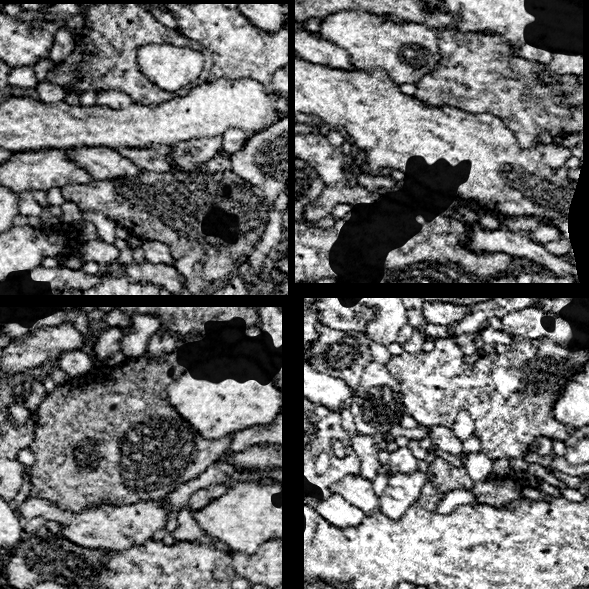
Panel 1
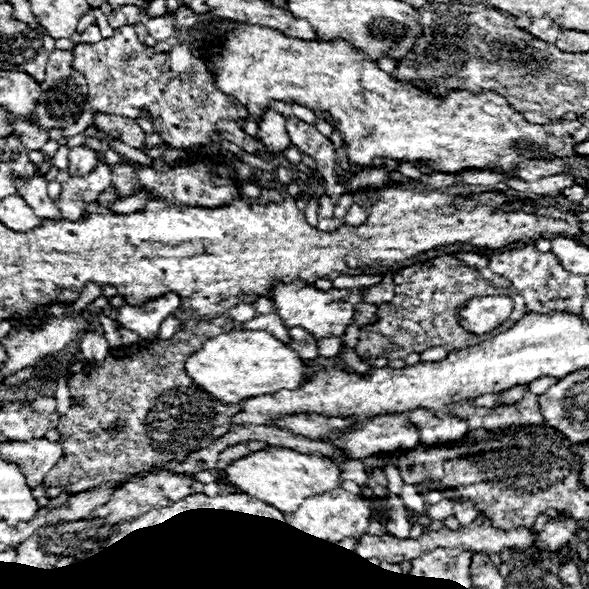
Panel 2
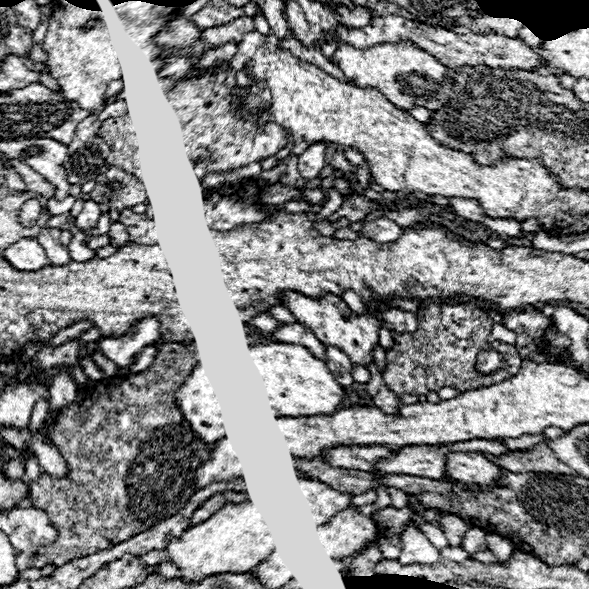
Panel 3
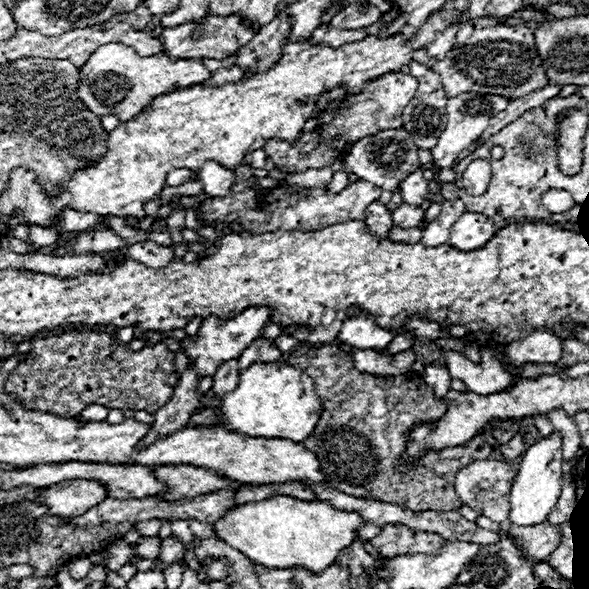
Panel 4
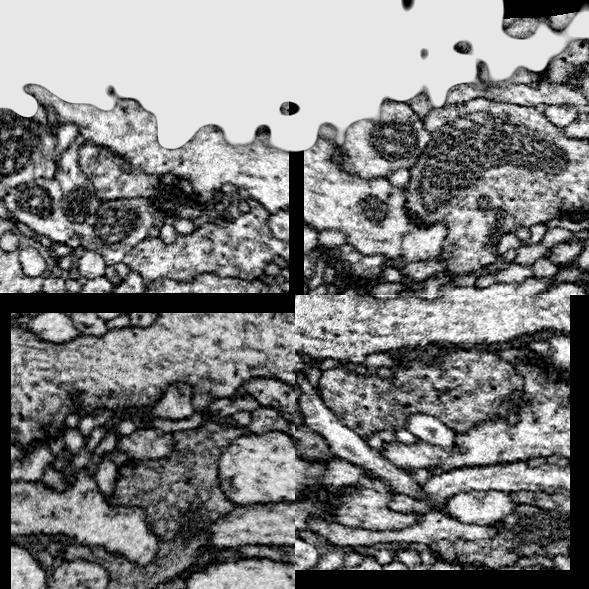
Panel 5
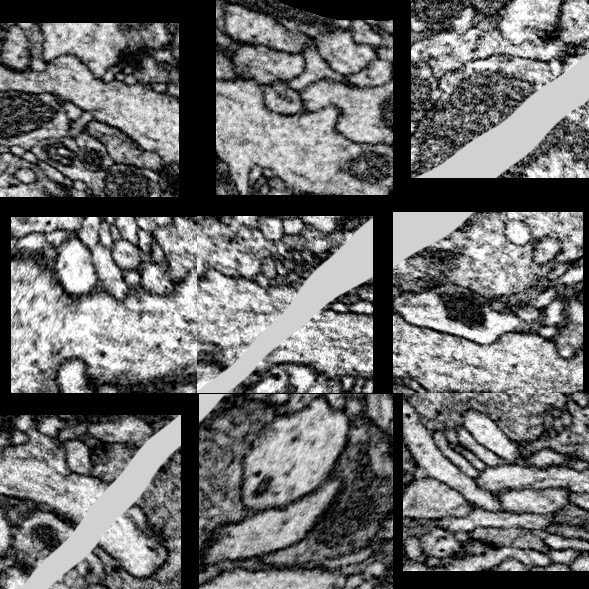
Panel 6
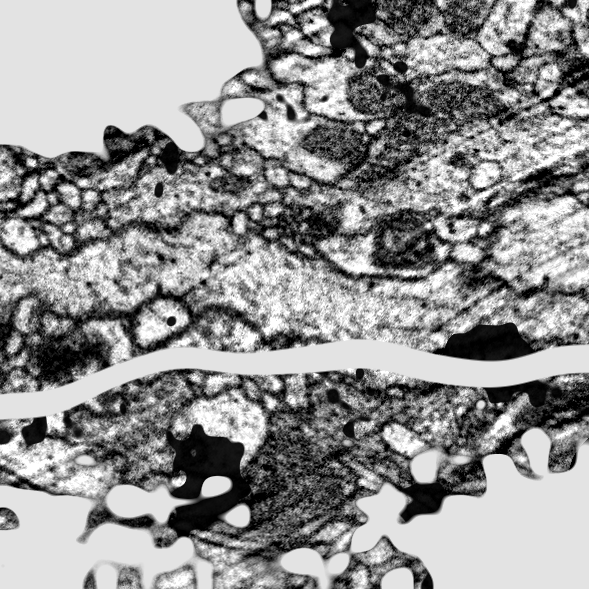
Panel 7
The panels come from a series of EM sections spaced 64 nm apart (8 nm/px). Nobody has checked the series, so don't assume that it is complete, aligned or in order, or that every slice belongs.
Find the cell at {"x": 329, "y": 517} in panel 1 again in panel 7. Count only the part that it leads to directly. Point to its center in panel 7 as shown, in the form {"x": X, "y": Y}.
{"x": 17, "y": 234}

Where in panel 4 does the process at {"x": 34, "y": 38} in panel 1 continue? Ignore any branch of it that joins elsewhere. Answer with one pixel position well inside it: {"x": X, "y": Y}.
{"x": 218, "y": 342}

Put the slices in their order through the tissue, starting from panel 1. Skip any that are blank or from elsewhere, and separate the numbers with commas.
1, 2, 3, 4, 5, 6, 7

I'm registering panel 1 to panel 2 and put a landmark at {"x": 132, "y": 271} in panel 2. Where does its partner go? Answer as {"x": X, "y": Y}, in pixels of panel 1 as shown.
{"x": 437, "y": 574}

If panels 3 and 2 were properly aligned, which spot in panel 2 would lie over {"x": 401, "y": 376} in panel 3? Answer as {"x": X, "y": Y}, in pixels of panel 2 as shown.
{"x": 377, "y": 342}

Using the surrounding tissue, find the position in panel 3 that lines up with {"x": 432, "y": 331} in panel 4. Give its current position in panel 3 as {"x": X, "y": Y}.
{"x": 63, "y": 346}

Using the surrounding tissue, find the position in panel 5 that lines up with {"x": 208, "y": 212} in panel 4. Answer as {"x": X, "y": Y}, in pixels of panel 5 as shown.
{"x": 308, "y": 269}

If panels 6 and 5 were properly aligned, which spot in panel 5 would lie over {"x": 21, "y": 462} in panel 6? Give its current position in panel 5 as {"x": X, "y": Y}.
{"x": 57, "y": 500}

